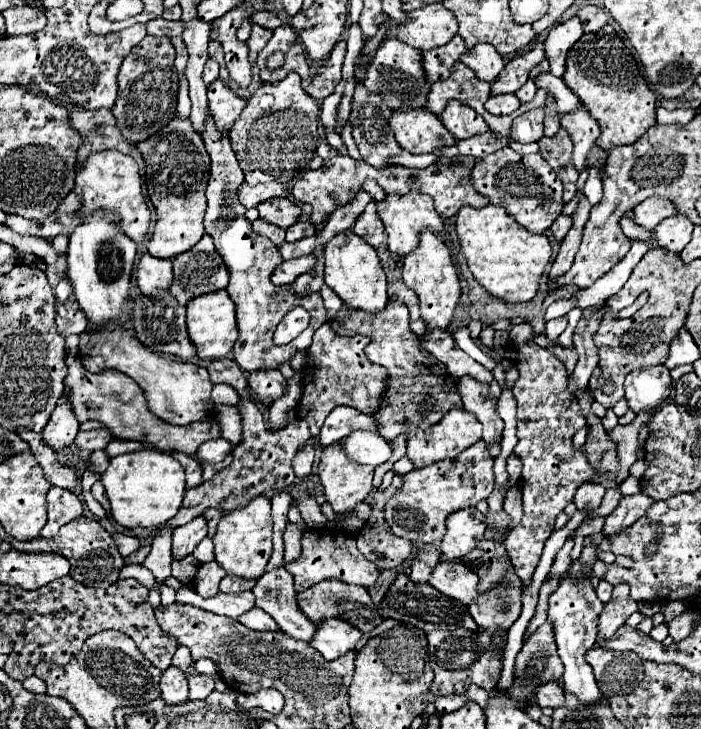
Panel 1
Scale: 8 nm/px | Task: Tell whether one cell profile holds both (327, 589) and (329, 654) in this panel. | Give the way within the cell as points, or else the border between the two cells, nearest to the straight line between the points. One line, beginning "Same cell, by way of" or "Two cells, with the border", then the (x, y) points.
Two cells, with the border (315, 625), (327, 619), (342, 619), (352, 624), (353, 627), (356, 627), (362, 633)

